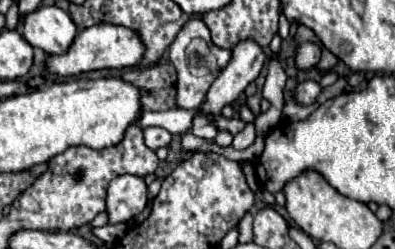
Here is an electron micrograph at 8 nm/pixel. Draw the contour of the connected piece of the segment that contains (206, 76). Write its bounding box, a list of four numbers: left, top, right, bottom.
[168,18,232,110]

